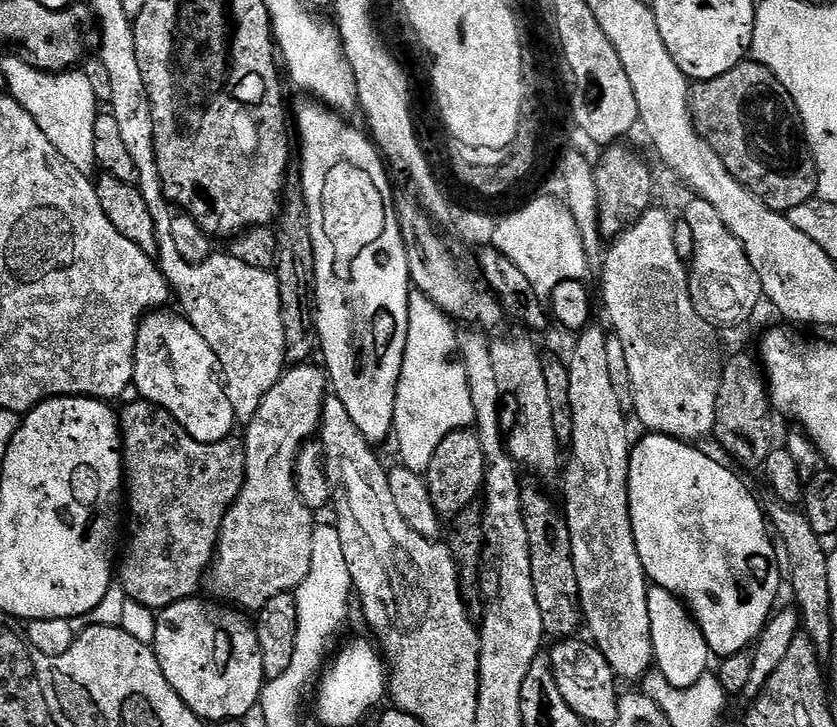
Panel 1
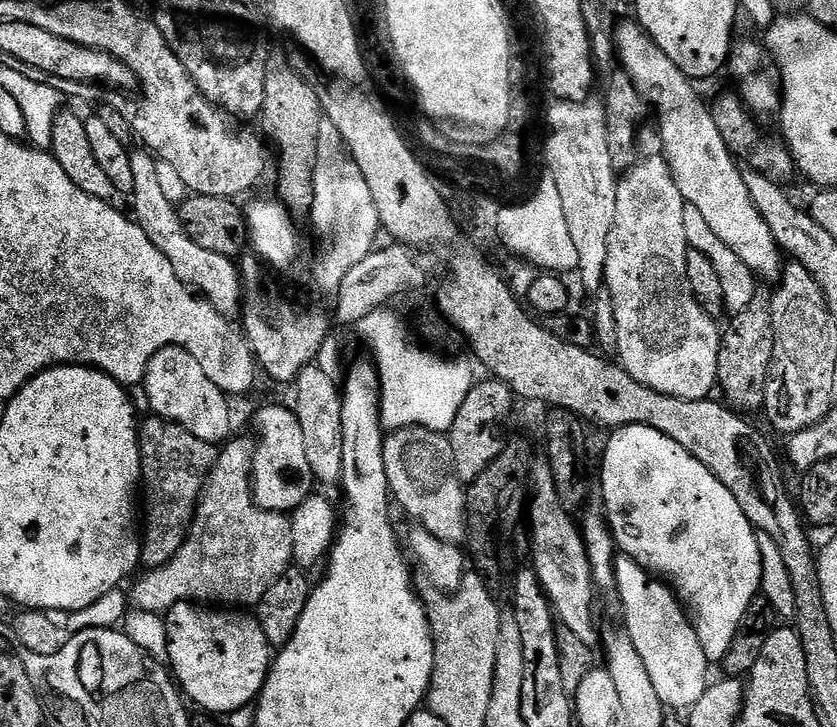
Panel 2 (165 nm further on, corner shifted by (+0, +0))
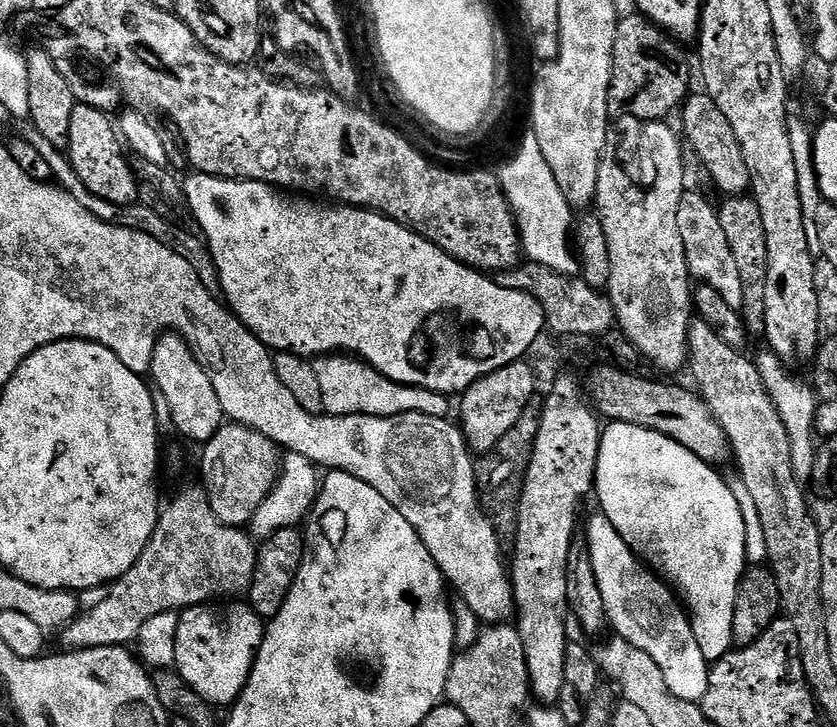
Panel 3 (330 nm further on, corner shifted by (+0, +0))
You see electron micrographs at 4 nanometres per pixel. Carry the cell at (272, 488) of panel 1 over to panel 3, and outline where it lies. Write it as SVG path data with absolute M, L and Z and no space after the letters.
M203 487L188 488L169 504L167 501L146 550L111 585L109 596L100 605L81 611L63 629L63 647L75 650L128 646L154 614L179 613L197 604L239 597L239 592L247 593L252 587L257 551L257 541L244 528L226 526L210 510Z

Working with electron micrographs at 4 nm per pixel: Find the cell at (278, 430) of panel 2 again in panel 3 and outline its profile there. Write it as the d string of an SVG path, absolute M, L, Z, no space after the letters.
M231 422L221 424L214 438L207 440L203 448L204 453L200 456L200 476L204 479L202 487L208 494L210 510L214 510L216 517L231 528L244 528L251 525L258 506L262 506L264 499L271 494L276 479L280 476L281 449L277 448L276 443L270 438L258 434L258 430L250 430L246 426Z

